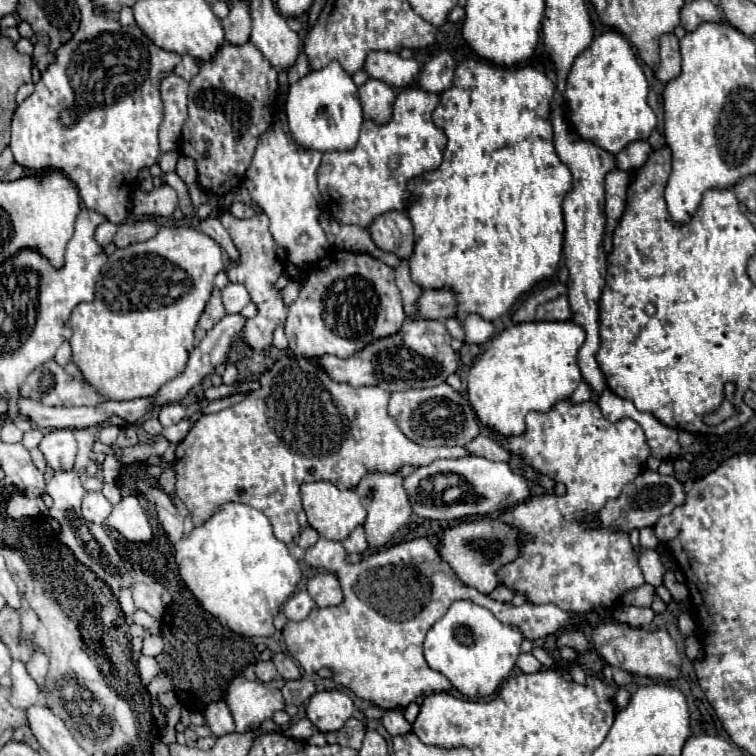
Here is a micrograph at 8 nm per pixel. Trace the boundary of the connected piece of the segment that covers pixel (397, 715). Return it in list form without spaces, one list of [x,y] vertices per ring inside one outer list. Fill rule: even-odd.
[[[402,709],[387,710],[381,721],[387,732],[391,736],[396,736],[396,734],[406,734],[406,732],[412,730],[410,724],[406,720],[402,720],[402,718],[404,718],[402,716]]]

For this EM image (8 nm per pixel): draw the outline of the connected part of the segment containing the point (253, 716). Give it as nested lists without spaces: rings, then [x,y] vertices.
[[[236,676],[230,682],[226,702],[230,704],[236,732],[258,730],[274,712],[284,710],[284,698],[278,688],[250,682],[244,676]]]

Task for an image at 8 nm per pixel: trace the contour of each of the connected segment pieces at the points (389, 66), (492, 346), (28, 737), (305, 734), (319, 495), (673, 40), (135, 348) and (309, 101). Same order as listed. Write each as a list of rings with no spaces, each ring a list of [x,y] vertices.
[[[370,52],[364,62],[364,70],[370,78],[386,80],[386,84],[404,88],[412,84],[420,72],[416,60],[404,60],[394,52]]]
[[[572,320],[522,322],[498,332],[468,372],[468,400],[478,420],[504,436],[522,434],[526,428],[524,416],[530,410],[550,410],[554,402],[572,396],[582,382],[578,350],[584,340],[586,330]]]
[[[20,726],[20,728],[16,728],[12,740],[14,740],[14,742],[24,742],[24,744],[32,746],[34,750],[40,750],[40,746],[38,746],[38,742],[34,740],[34,736],[32,736],[32,732],[30,732],[28,726]]]
[[[304,718],[304,720],[298,720],[296,724],[292,724],[288,730],[286,730],[286,734],[288,736],[292,736],[292,738],[296,738],[296,740],[306,740],[306,738],[310,738],[312,734],[314,734],[316,730],[314,730],[314,726]]]
[[[322,480],[322,482],[306,482],[300,488],[302,494],[302,504],[304,512],[308,516],[308,524],[328,540],[346,540],[346,536],[358,526],[364,524],[366,520],[366,508],[362,506],[356,490],[338,490],[332,482]]]
[[[664,34],[660,38],[660,64],[654,78],[660,82],[670,82],[680,76],[680,42],[674,34]]]
[[[162,226],[154,238],[150,238],[146,242],[130,244],[126,248],[118,248],[112,256],[108,256],[108,262],[102,268],[102,276],[96,282],[94,300],[86,302],[86,304],[80,304],[72,312],[72,316],[70,316],[70,328],[74,332],[72,338],[70,338],[70,344],[72,344],[72,362],[80,368],[84,380],[90,386],[94,386],[102,396],[106,396],[108,400],[136,400],[136,398],[152,396],[154,392],[158,392],[158,388],[162,384],[166,384],[172,378],[176,378],[178,374],[182,374],[184,366],[186,366],[186,360],[188,360],[190,352],[194,350],[194,328],[198,324],[200,314],[206,308],[206,302],[210,300],[210,294],[212,294],[212,288],[214,288],[214,276],[222,268],[224,268],[224,262],[222,262],[222,248],[220,248],[220,244],[214,242],[204,232],[194,230],[194,228],[184,228],[184,226]]]
[[[336,60],[320,70],[310,70],[304,78],[290,86],[286,98],[286,114],[288,128],[294,140],[298,140],[298,144],[302,144],[304,148],[314,148],[318,152],[354,148],[364,122],[358,86]]]

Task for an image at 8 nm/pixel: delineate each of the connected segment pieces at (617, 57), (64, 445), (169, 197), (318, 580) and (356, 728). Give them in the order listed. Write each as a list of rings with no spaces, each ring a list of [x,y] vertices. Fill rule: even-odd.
[[[610,30],[594,38],[592,46],[574,60],[564,92],[566,114],[576,134],[618,154],[628,144],[646,140],[656,128],[656,114],[648,104],[648,92],[650,84],[636,50],[620,32]]]
[[[52,430],[40,442],[40,450],[52,470],[72,470],[76,460],[76,438],[72,430]]]
[[[162,184],[160,188],[154,188],[150,194],[136,190],[132,194],[130,212],[134,216],[146,216],[146,214],[148,216],[172,216],[176,206],[178,206],[176,192],[168,184]]]
[[[330,572],[316,574],[308,580],[308,594],[314,598],[318,606],[336,606],[342,602],[342,592],[338,578]]]
[[[350,718],[342,730],[338,732],[324,733],[329,744],[340,744],[350,746],[350,748],[360,748],[362,738],[364,738],[364,726],[356,718]]]

